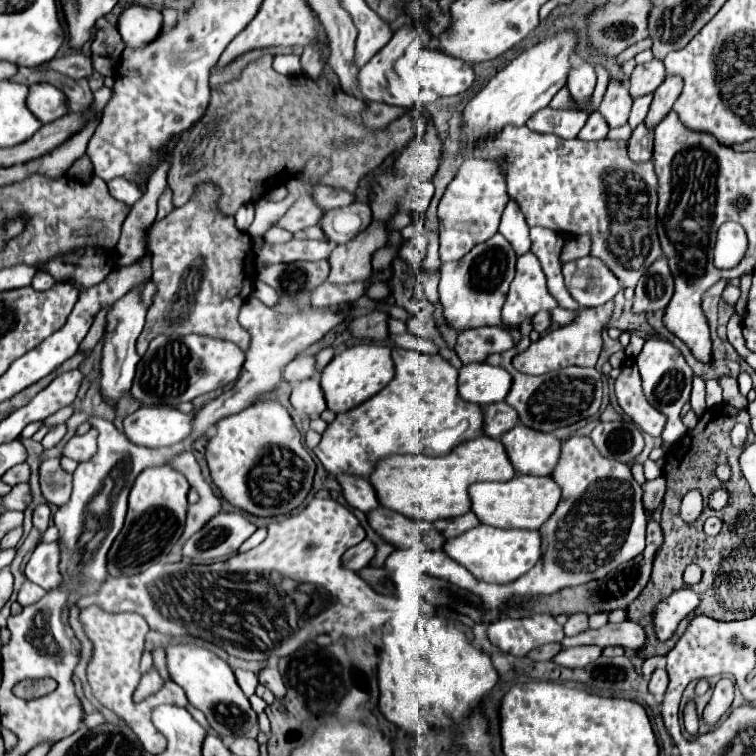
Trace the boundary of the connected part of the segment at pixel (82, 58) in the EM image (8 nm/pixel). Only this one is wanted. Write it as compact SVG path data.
M72 51L70 55L66 57L60 57L60 59L52 59L46 63L46 67L62 73L62 75L68 75L72 79L84 79L84 77L90 77L94 71L92 71L92 59L86 57L84 53L80 51Z

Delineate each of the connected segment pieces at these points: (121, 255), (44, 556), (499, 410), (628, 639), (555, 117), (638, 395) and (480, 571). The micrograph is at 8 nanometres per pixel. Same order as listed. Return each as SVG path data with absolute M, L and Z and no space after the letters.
M172 157L150 175L146 193L130 209L116 247L116 265L132 265L144 255L144 233L156 219L156 201L166 187L168 165L172 165Z
M40 543L28 565L26 565L26 577L34 581L36 585L44 587L46 591L62 585L62 575L58 571L58 561L60 561L60 549L58 543Z
M492 403L484 409L484 433L498 439L518 423L518 413L508 403Z
M622 621L616 625L604 625L600 629L588 629L576 637L564 637L562 647L576 647L576 645L598 645L598 647L608 647L608 645L620 645L624 649L640 649L644 645L644 629L638 623L632 621Z
M544 107L532 121L528 121L528 129L536 133L554 133L562 139L574 139L580 129L584 127L588 115L584 111L566 111L566 109L552 109Z
M632 357L624 359L622 363L622 373L614 381L614 393L618 399L618 405L622 411L648 435L660 437L666 417L664 413L656 411L644 397L642 393L642 381L636 369L636 363Z
M478 525L476 529L470 529L468 533L454 537L452 541L446 541L442 551L460 565L464 565L480 581L510 583L516 581L526 571L530 571L540 559L540 535L538 531L528 529L504 531L490 525Z

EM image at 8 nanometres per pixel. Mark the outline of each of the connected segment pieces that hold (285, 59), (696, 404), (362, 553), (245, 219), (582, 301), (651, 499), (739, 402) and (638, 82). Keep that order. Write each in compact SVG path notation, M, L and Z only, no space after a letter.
M278 55L274 57L274 69L284 75L300 75L300 57L296 55Z
M694 377L694 383L692 383L692 397L690 397L690 405L694 409L696 415L702 415L704 409L706 409L706 386L705 381L702 381L700 377Z
M364 539L360 545L354 545L352 549L348 549L348 551L344 553L342 565L344 565L346 569L352 569L352 571L358 573L360 569L364 569L364 567L370 563L370 559L374 557L374 553L376 553L374 543L368 541L368 539Z
M252 203L242 205L234 217L236 217L236 225L240 227L240 231L246 231L254 219L254 205Z
M590 255L562 265L562 273L566 289L582 309L604 305L620 291L620 281L612 275L612 271L602 265L600 259Z
M664 477L646 481L642 485L642 491L644 491L644 509L650 509L650 511L658 509L658 505L662 503L662 497L664 497L664 489L666 489Z
M728 375L723 376L718 380L718 383L722 387L725 403L730 403L730 405L734 405L738 409L746 409L748 399L738 391L738 383L736 383L734 377L728 377Z
M652 59L650 63L644 65L636 65L632 77L630 77L630 93L632 97L642 97L646 93L654 93L660 83L666 77L666 67L662 61Z

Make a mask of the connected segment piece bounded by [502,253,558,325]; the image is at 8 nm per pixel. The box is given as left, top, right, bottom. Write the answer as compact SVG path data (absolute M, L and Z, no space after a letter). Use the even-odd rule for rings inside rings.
M534 253L518 257L514 280L502 307L502 320L508 325L520 325L528 316L558 307L546 287L546 277Z

